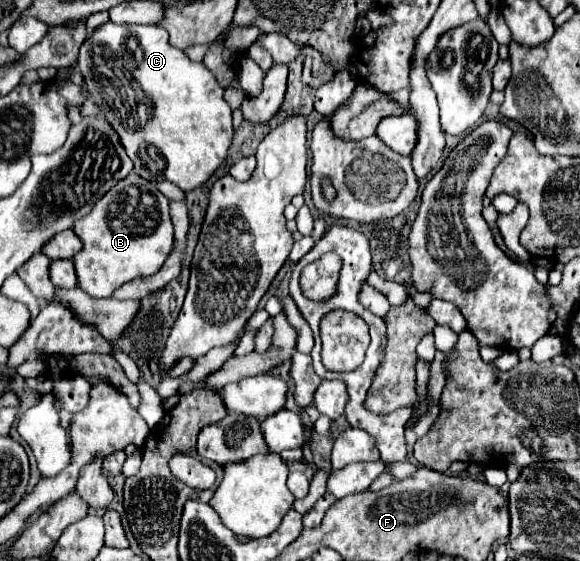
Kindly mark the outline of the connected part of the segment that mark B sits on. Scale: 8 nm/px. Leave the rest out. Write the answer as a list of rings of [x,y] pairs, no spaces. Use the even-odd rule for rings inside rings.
[[[135,172],[117,182],[91,214],[75,222],[73,230],[83,242],[83,250],[73,258],[79,288],[93,298],[109,298],[125,282],[155,274],[169,258],[173,244],[169,200],[157,190],[155,182],[143,180]]]

